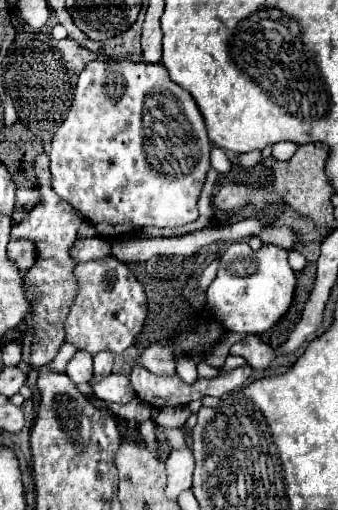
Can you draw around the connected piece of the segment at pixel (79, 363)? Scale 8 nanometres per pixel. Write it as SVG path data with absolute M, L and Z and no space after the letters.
M79 350L73 360L69 362L67 366L67 372L65 372L75 384L83 384L83 382L89 382L91 376L93 376L93 356Z

